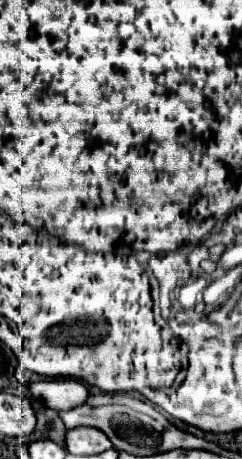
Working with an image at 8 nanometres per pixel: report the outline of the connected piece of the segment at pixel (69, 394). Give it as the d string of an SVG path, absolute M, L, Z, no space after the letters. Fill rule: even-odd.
M35 381L29 385L31 397L41 401L45 407L61 411L77 407L85 401L89 395L89 389L85 389L79 381Z

